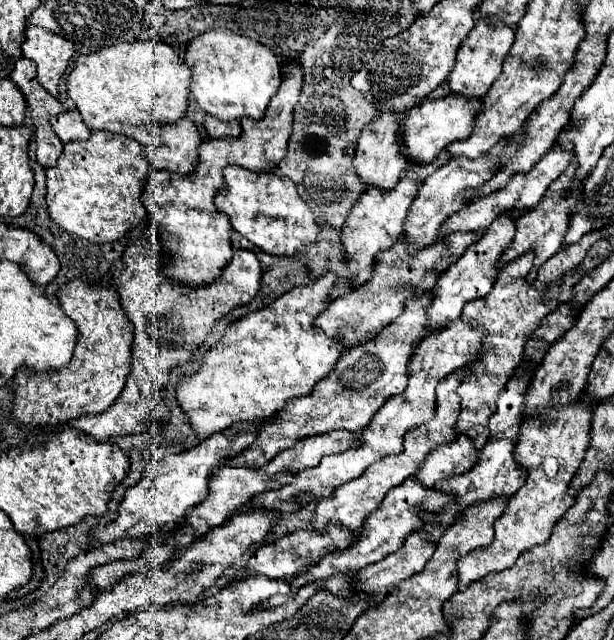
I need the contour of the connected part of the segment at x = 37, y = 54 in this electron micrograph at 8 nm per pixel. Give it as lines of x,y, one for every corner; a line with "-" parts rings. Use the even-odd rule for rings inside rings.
26,28
26,40
22,44
22,54
38,64
38,82
52,94
58,96
58,82
68,68
70,58
76,54
74,42
38,28

